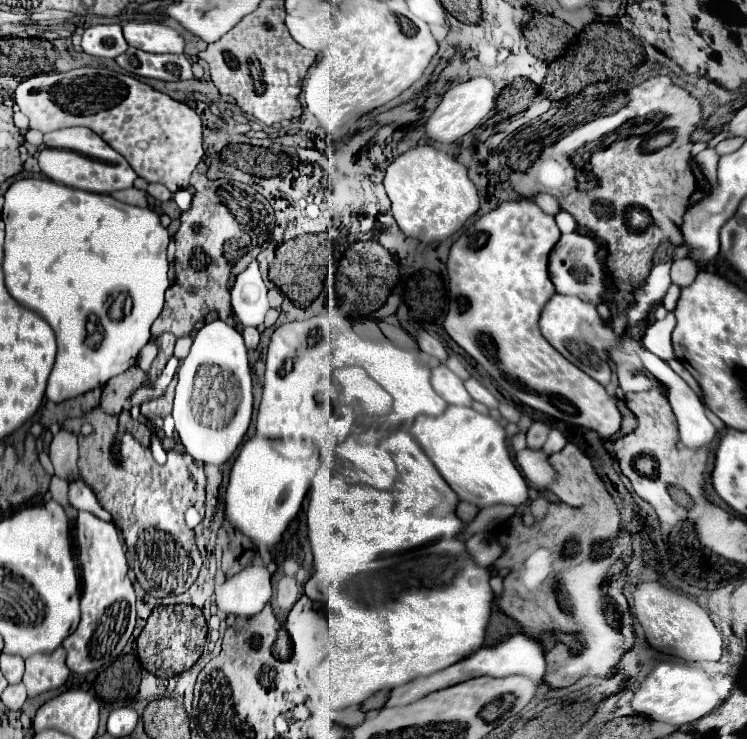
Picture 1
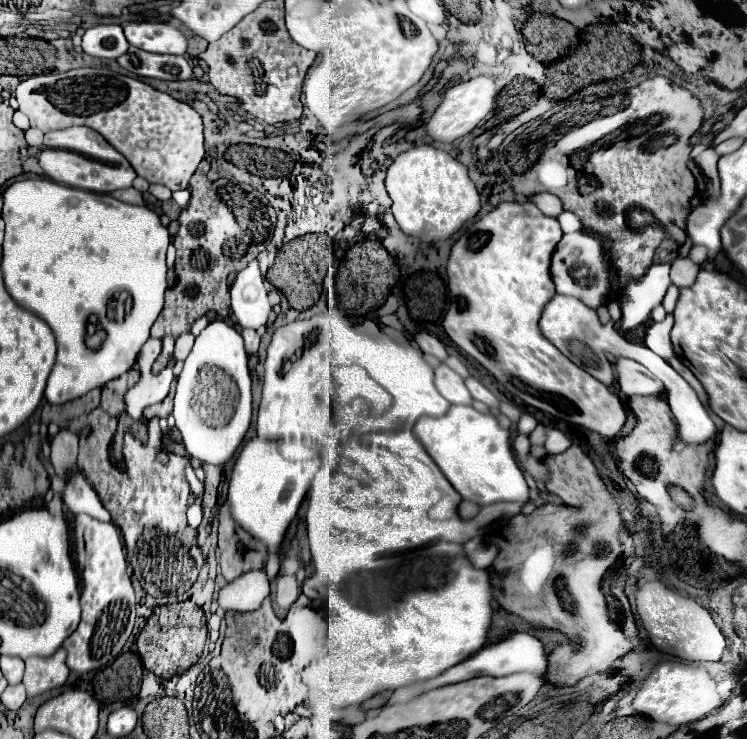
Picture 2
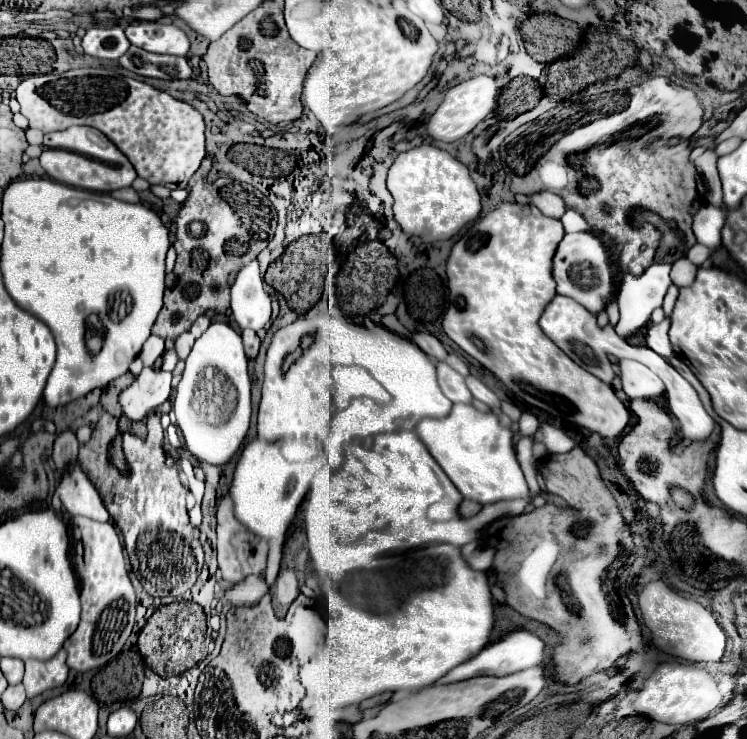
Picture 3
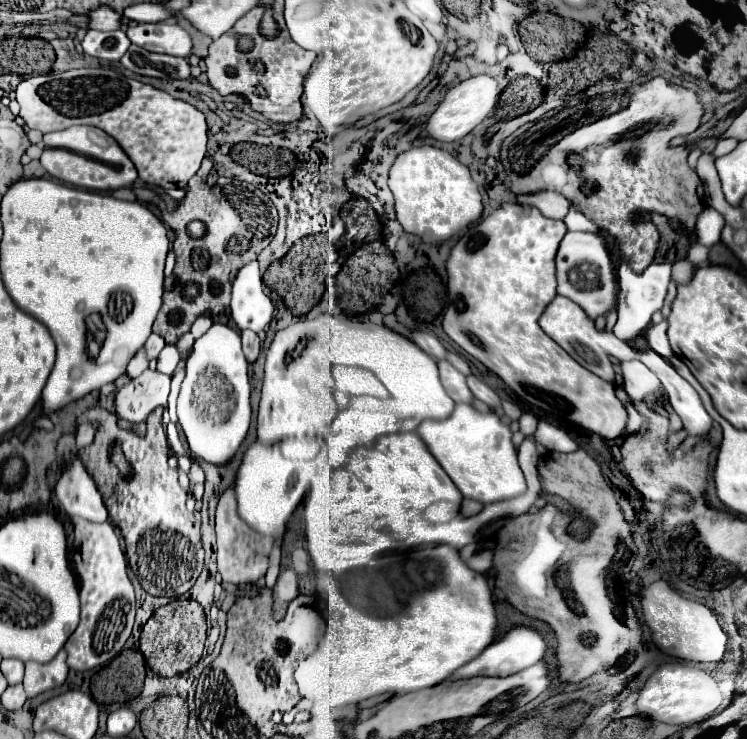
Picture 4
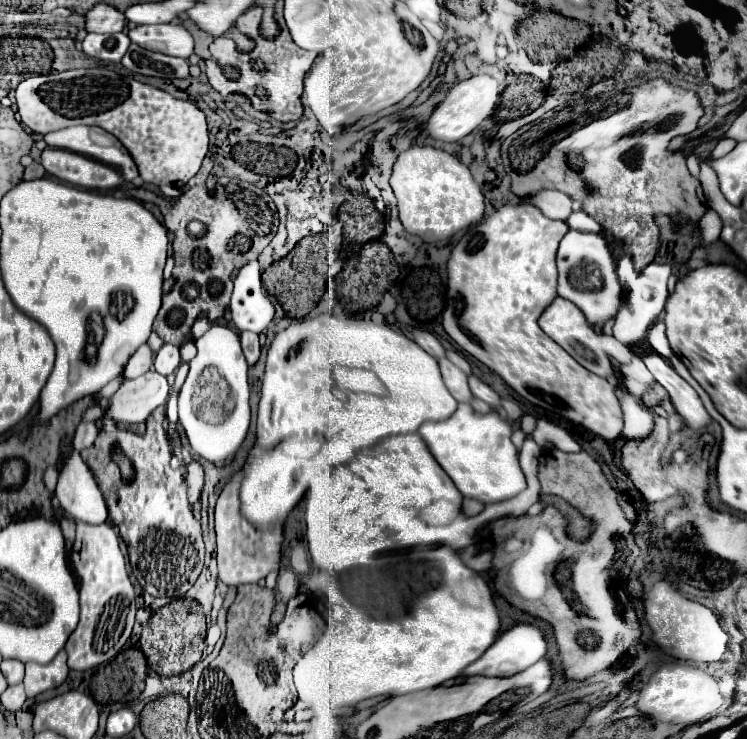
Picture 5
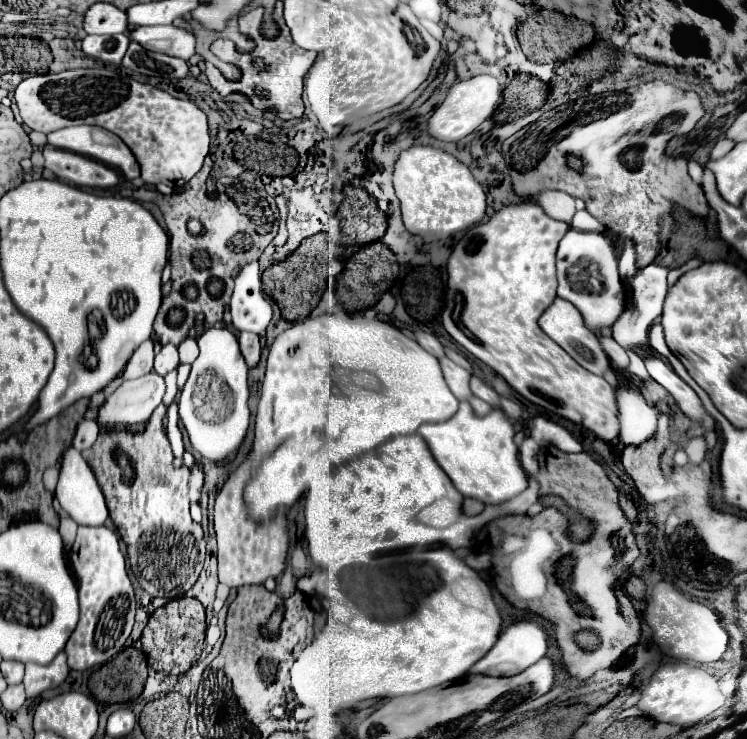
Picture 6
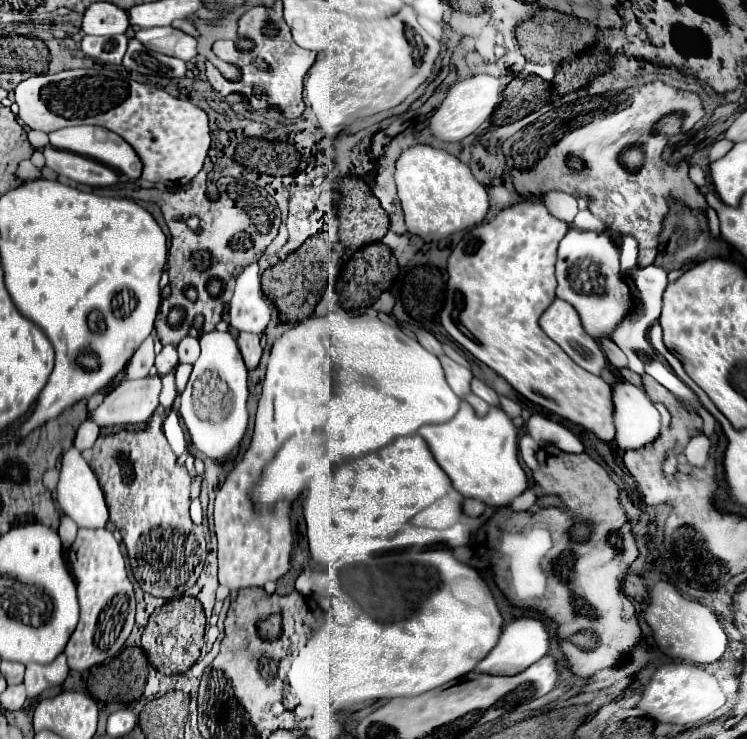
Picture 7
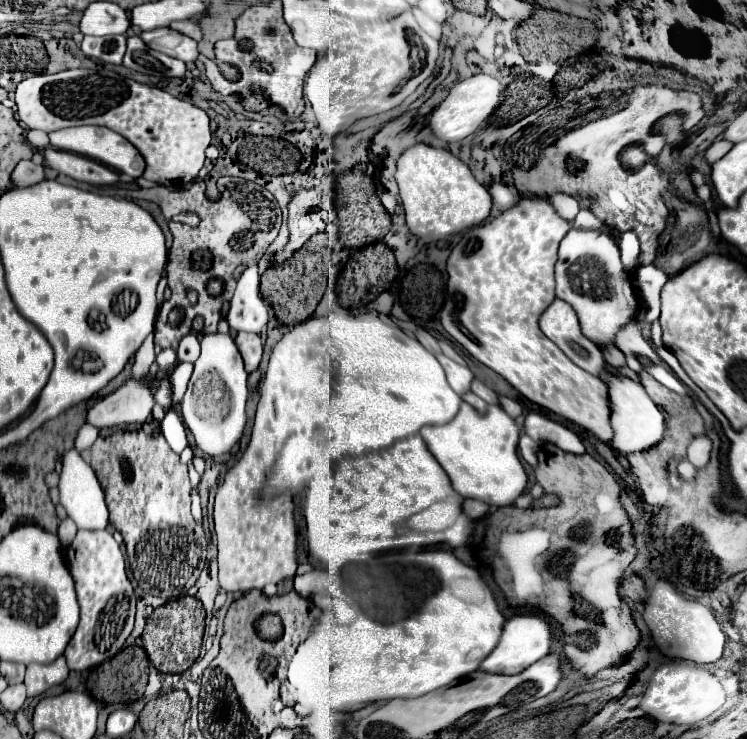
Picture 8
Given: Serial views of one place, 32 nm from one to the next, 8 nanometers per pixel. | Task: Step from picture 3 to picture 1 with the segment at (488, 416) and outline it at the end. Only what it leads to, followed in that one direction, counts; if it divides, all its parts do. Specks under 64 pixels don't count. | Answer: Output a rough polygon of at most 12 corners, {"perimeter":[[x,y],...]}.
{"perimeter":[[468,406],[408,432],[478,508],[526,504],[504,428]]}

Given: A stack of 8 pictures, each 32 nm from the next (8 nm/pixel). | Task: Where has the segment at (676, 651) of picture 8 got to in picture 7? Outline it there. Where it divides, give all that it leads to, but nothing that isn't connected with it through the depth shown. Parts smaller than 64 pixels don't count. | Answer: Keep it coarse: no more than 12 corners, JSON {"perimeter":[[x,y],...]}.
{"perimeter":[[670,582],[644,620],[660,652],[706,664],[728,638],[716,614]]}

